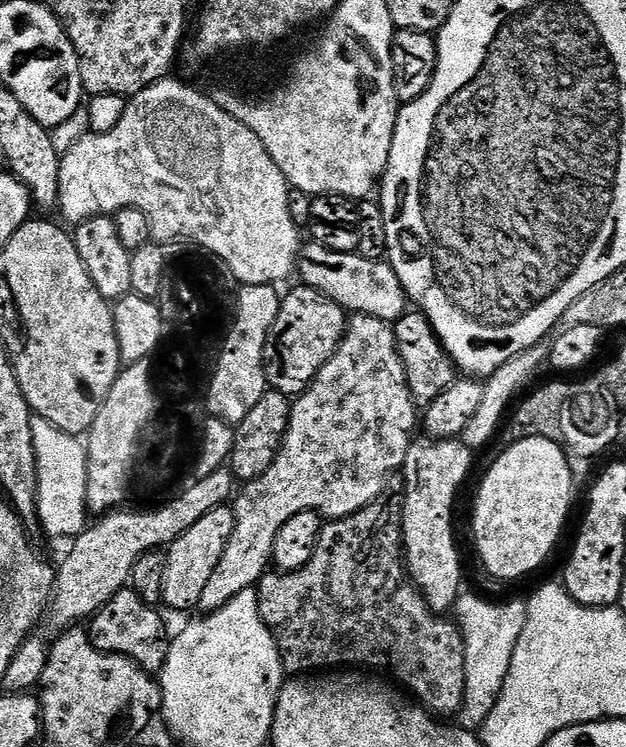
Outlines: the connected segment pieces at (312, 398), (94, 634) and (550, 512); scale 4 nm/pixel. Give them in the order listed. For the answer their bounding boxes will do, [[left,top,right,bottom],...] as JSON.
[[199,315,418,614],[86,586,170,674],[472,438,572,580]]

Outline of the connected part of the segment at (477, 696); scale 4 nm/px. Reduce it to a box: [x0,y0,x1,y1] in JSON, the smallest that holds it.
[454,594,528,730]

